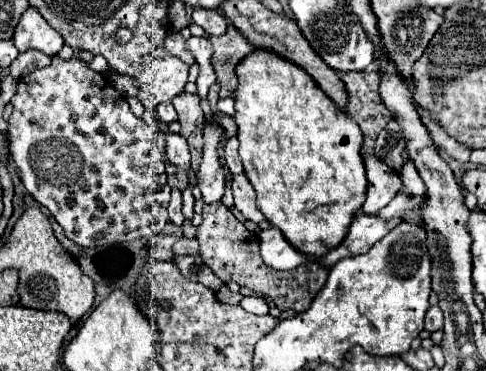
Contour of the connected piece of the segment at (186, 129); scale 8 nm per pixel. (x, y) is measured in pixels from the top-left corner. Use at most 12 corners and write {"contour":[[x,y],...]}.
{"contour":[[177,95],[171,103],[189,143],[191,171],[199,169],[203,109],[199,97]]}

